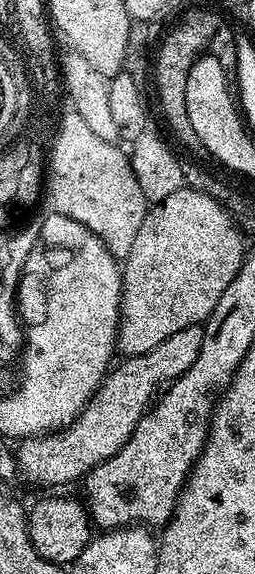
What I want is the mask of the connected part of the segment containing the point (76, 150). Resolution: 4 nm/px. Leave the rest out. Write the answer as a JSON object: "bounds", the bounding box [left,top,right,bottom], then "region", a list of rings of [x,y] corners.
{"bounds":[48,123,148,259],"region":[[[87,123],[76,125],[82,125],[82,134],[74,133],[74,127],[68,127],[72,129],[70,133],[62,130],[57,153],[48,153],[49,208],[88,227],[114,258],[124,259],[144,222],[148,210],[146,196],[140,191],[140,183],[136,183],[129,156],[121,153],[117,144],[100,139]]]}

